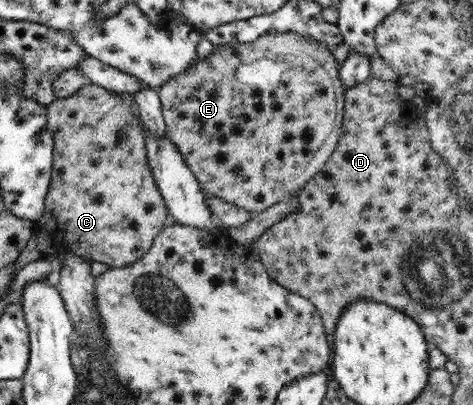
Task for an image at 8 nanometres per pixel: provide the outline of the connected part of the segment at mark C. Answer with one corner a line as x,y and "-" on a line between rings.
90,83
78,88
74,94
70,94
66,98
55,98
50,104
46,105
47,132
51,135
53,141
52,170
50,171
50,183
44,197
44,209
42,209
40,217
34,221
34,229
36,231
44,230
44,234
48,235
50,250
52,250
50,255
66,256
71,254
86,262
101,262
109,268
126,266
139,260
150,249
152,239
169,223
166,202
158,193
151,176
151,170
147,165
143,128
141,128
141,120
137,116
133,102
133,95
125,100
119,93
108,91
104,87

